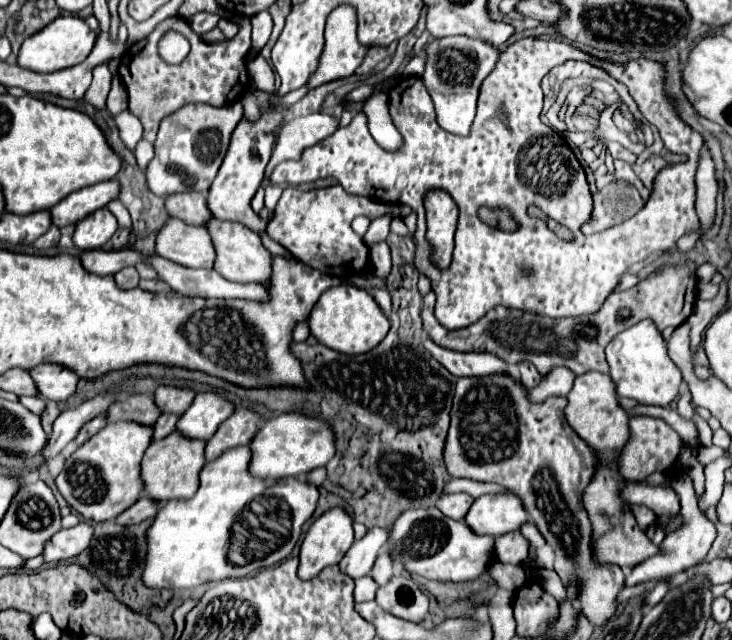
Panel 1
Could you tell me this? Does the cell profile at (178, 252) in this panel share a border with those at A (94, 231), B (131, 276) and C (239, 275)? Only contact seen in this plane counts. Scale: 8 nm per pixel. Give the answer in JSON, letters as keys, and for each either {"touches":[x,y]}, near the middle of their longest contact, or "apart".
{"A":"apart","B":"apart","C":{"touches":[213,244]}}

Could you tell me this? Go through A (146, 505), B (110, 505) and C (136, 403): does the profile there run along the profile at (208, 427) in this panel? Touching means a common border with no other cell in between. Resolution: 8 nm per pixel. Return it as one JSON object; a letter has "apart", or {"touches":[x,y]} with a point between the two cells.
{"A":"apart","B":"apart","C":"apart"}

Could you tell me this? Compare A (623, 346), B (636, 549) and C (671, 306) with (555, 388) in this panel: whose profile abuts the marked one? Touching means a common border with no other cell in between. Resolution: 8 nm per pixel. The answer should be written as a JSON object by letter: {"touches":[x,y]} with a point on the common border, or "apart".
{"A":"apart","B":{"touches":[571,387]},"C":{"touches":[561,366]}}

